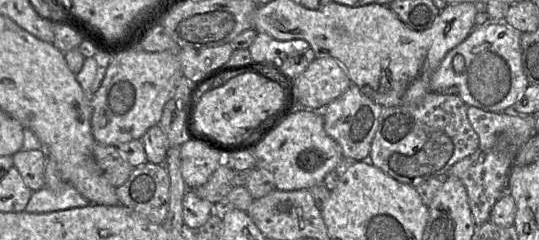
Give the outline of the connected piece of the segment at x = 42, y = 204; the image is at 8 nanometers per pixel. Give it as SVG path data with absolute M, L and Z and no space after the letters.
M64 183L60 189L46 187L32 193L25 208L29 213L49 213L76 207L85 207L90 201L81 195L71 184Z

